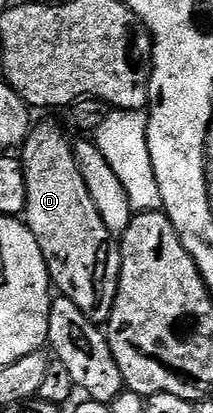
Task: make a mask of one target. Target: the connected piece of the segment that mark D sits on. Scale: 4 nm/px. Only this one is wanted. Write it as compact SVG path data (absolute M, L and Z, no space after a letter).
M41 122L32 127L25 137L25 145L20 147L21 167L27 180L27 204L23 221L29 231L37 237L43 260L49 269L49 281L58 295L69 298L81 309L87 320L98 324L108 323L113 311L113 301L117 295L117 281L121 271L121 248L116 237L109 233L107 224L99 216L99 208L83 184L83 172L79 172L77 158L73 155L74 143L53 122Z

